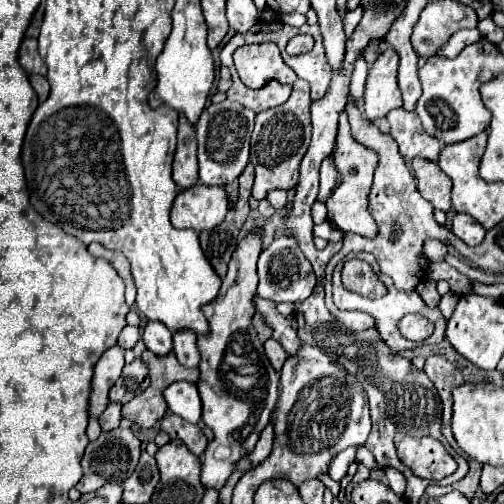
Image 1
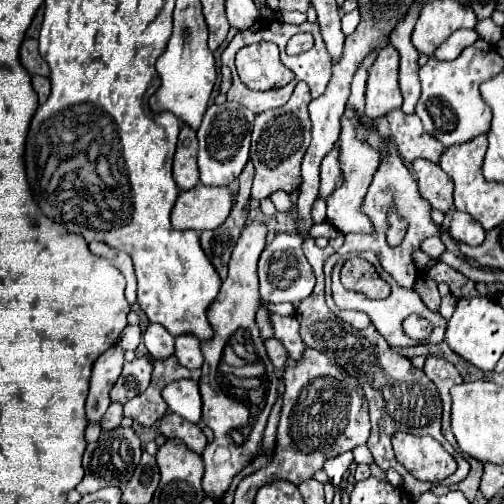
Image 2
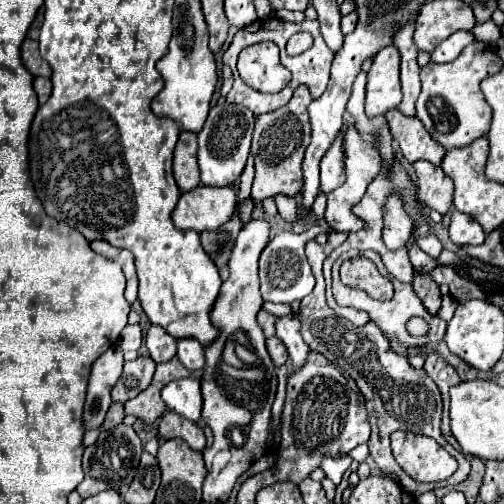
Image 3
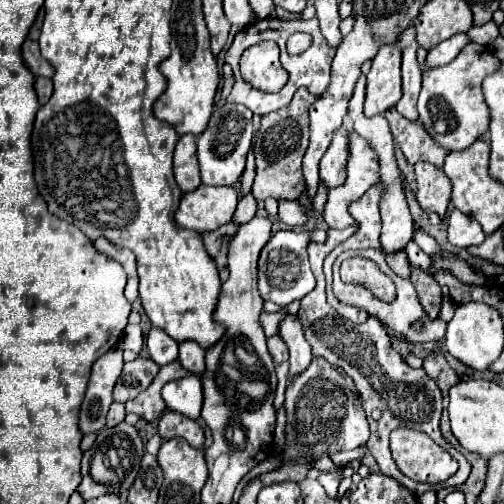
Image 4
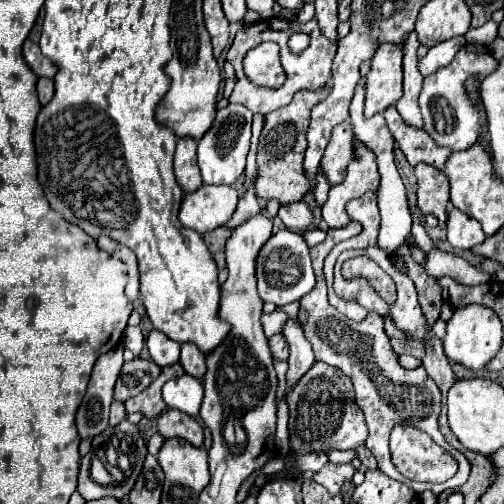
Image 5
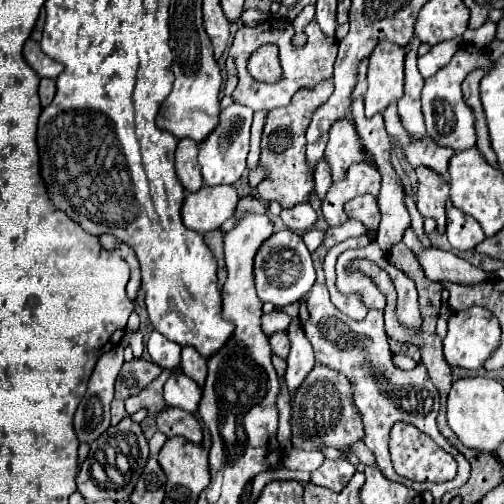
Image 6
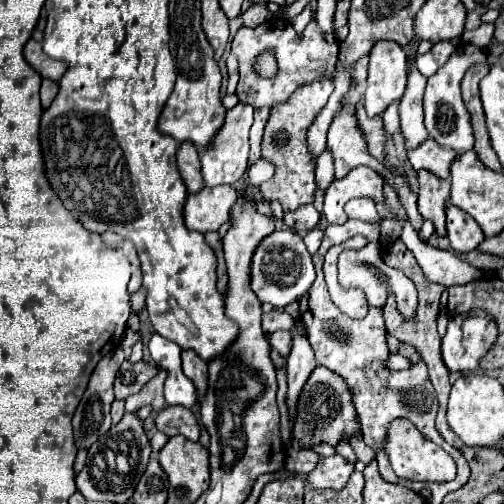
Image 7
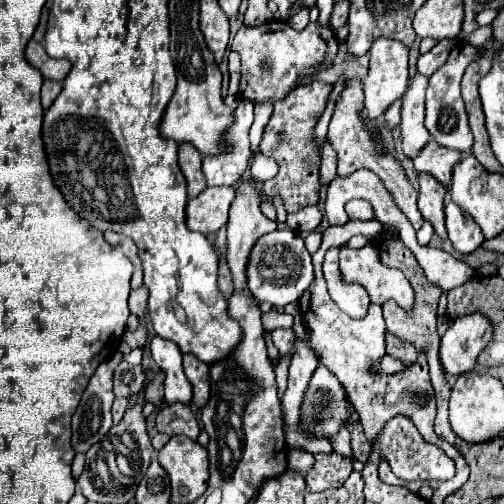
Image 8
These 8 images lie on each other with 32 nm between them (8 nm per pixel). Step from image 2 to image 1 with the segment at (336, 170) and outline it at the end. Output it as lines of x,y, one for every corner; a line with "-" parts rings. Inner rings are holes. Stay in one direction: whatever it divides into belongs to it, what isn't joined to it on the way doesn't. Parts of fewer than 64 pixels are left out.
328,156
324,162
322,162
322,168
320,168
320,194
318,194
318,200
320,202
326,202
328,196
334,192
334,188
340,184
340,174
334,166
334,158

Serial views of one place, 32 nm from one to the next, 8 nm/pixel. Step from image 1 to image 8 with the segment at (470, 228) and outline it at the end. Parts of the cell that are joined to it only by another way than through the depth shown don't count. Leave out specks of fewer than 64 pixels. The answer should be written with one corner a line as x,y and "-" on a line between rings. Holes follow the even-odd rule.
448,202
444,212
446,212
446,230
452,246
460,254
472,254
476,248
480,248
484,236
480,232
480,226
472,220
472,216
468,216
468,212
464,212
454,202

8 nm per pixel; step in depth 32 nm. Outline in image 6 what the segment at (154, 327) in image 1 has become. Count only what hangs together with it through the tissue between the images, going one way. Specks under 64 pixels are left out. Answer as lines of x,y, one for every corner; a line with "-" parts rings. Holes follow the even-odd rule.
152,332
148,340
148,352
152,356
152,362
160,368
176,370
180,368
180,346
176,342
170,342
168,338
160,336
160,332

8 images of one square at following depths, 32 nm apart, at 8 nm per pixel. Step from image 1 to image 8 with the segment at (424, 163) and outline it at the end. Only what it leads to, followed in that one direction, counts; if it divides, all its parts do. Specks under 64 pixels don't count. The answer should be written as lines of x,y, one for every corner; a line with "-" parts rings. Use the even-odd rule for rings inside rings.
420,174
420,196
418,196
418,210
422,212
424,220
428,220
434,226
434,232
444,240
446,238
446,226
444,226
444,196
446,188
442,184
436,184
432,176

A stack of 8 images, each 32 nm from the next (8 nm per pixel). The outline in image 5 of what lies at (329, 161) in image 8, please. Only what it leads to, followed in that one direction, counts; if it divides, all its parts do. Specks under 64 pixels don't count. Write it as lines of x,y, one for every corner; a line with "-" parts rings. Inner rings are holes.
318,168
318,174
316,174
316,190
314,190
314,196
316,196
316,202
318,202
320,206
324,204
328,190
330,190
330,182
328,182
328,178
322,174
322,168

